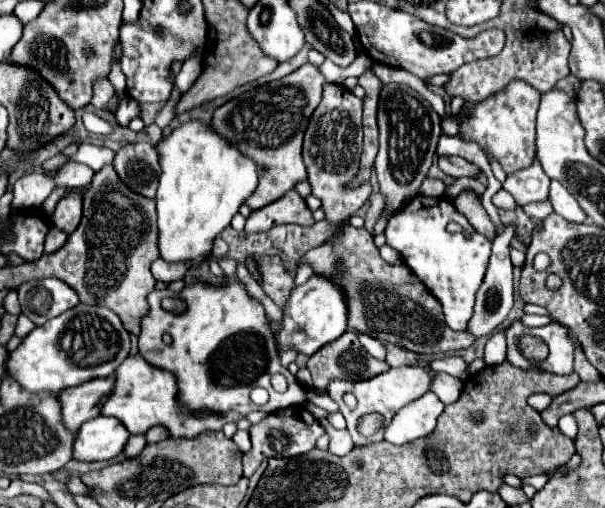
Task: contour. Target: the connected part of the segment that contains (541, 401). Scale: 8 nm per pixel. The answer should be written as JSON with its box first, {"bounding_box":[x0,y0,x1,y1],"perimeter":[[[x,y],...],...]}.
{"bounding_box":[528,393,552,411],"perimeter":[[[536,393],[536,395],[528,397],[528,405],[534,407],[536,411],[544,411],[550,405],[550,401],[552,401],[552,397],[546,393]]]}

